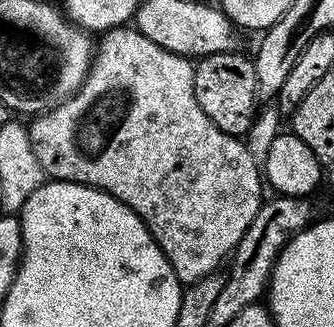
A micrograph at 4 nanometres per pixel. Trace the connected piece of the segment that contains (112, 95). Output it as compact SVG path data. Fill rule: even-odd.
M124 26L121 28L110 28L109 31L102 33L100 42L98 41L97 47L93 52L93 59L91 61L91 69L87 72L87 77L85 78L85 82L81 85L78 92L75 93L74 96L69 100L63 101L62 104L56 104L54 108L38 113L34 117L35 120L29 124L30 135L33 153L37 156L37 161L40 162L43 167L46 175L50 177L52 180L68 180L69 182L73 182L74 184L88 184L91 188L100 188L102 192L105 194L109 194L113 198L117 198L123 203L125 206L129 206L134 210L137 214L137 218L141 218L141 222L146 228L149 230L149 234L154 238L157 242L157 246L163 253L165 254L165 258L171 263L173 266L173 274L177 274L177 278L179 279L180 285L186 286L192 284L193 282L197 282L201 278L205 278L206 276L216 275L224 267L225 261L234 253L234 250L237 245L241 242L241 238L245 234L245 230L249 230L249 226L253 222L253 218L257 218L257 210L259 207L263 205L265 199L265 193L263 193L263 188L265 189L265 180L261 175L261 164L257 159L255 160L255 156L250 152L249 149L243 145L244 141L240 139L238 136L230 136L229 134L225 134L221 130L217 130L217 126L213 126L213 122L209 122L209 118L205 114L205 110L201 110L201 106L197 102L197 94L193 90L193 74L195 73L195 64L192 63L190 59L186 56L178 56L177 54L173 54L169 50L165 50L161 46L157 46L157 42L149 42L149 38L145 38L145 34L141 34L138 30L133 26Z

